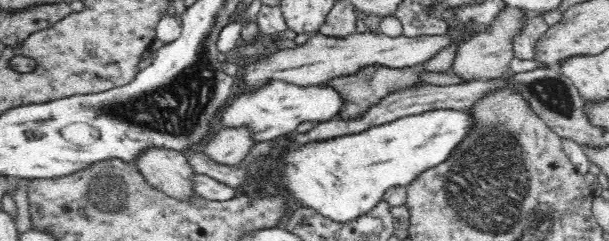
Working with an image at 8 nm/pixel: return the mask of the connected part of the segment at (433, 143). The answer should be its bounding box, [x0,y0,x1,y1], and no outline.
[274,109,473,222]

